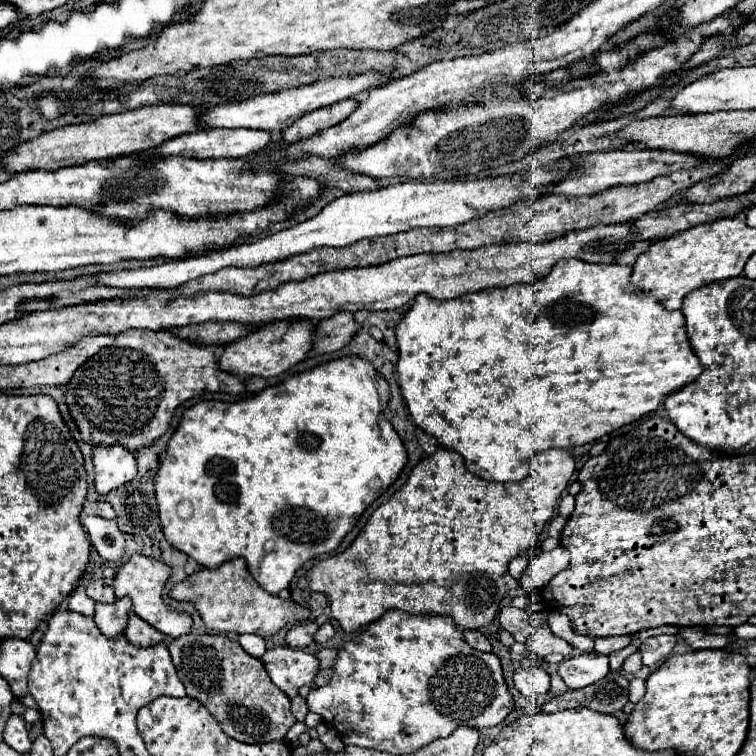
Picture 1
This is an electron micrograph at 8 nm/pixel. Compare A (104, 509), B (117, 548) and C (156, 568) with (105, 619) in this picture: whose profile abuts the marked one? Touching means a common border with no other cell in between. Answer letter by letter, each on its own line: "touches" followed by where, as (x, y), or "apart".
A: apart
B: apart
C: touches (130, 599)

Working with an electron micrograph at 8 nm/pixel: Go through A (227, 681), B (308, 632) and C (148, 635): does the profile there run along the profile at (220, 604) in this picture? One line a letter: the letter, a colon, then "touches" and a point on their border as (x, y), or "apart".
A: touches (217, 632)
B: touches (302, 622)
C: apart

